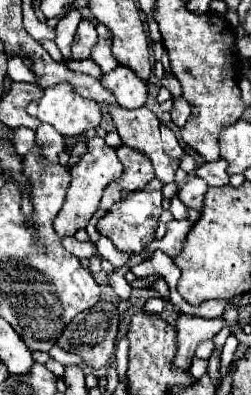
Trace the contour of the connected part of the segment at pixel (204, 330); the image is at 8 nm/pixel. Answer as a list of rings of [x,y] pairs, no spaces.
[[[182,315],[178,317],[178,335],[176,335],[176,355],[172,359],[174,369],[180,371],[188,371],[194,351],[196,347],[206,341],[212,339],[220,329],[222,329],[222,319],[204,319],[204,317],[194,317],[194,315]]]

